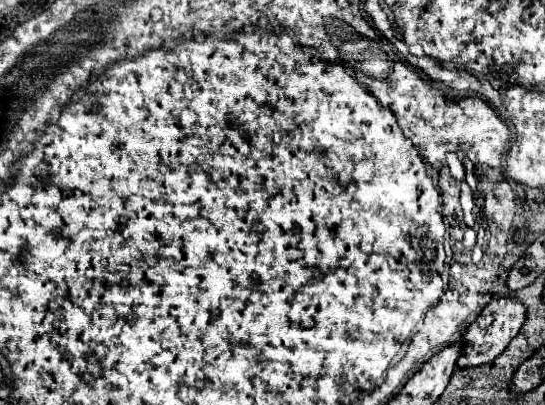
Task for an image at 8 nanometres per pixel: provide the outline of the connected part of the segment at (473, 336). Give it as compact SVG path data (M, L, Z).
M499 298L491 300L479 314L475 322L463 332L463 354L457 358L457 368L473 368L473 366L483 366L487 362L493 362L505 348L507 344L515 338L515 334L521 330L525 322L525 306L511 300L511 298Z

